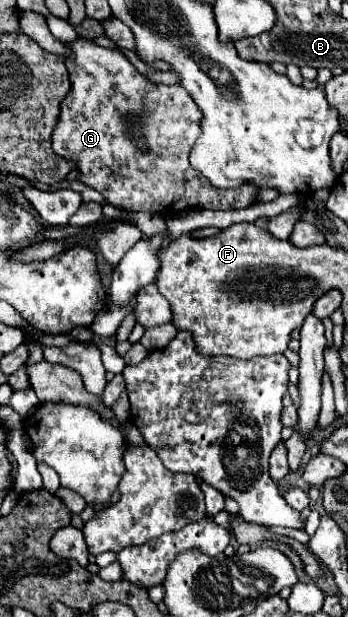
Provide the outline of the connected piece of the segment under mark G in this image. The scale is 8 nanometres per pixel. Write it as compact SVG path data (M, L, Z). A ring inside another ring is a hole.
M79 37L73 43L67 43L67 47L69 47L69 55L65 57L65 65L71 77L71 91L67 93L61 105L59 125L55 127L53 133L53 151L59 157L73 161L77 165L81 173L79 181L99 191L117 209L147 211L147 213L157 213L161 217L165 217L167 213L171 217L191 207L229 211L251 205L259 189L249 185L241 185L235 189L215 189L201 173L195 173L195 169L191 169L189 153L197 141L203 113L197 107L197 103L191 99L191 95L185 91L185 87L151 83L133 67L133 63L121 51L99 47L89 39ZM129 115L141 115L143 129L147 131L147 145L149 145L147 153L135 149L135 145L131 145L125 133L125 121Z

